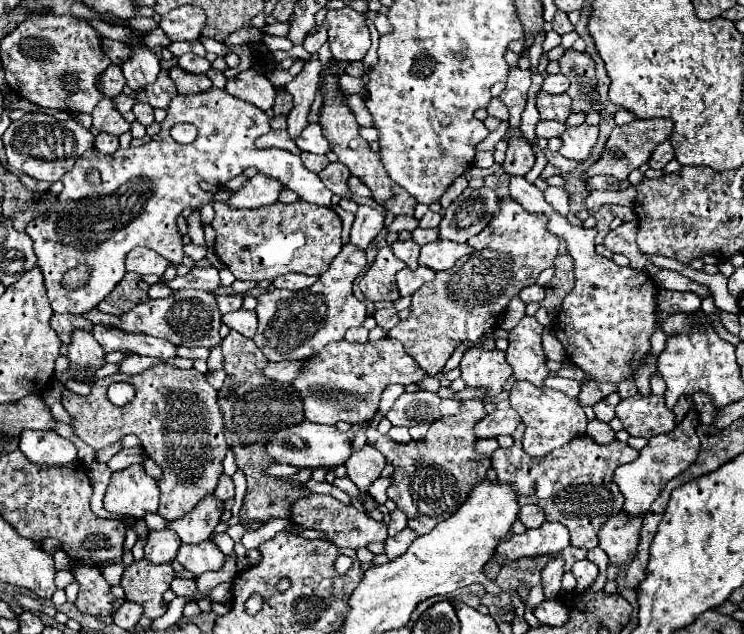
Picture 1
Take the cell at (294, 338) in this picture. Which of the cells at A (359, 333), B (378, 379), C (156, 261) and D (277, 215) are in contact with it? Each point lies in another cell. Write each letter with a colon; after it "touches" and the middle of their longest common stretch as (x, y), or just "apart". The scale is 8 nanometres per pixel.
A: touches (350, 328)
B: touches (322, 348)
C: apart
D: touches (331, 262)

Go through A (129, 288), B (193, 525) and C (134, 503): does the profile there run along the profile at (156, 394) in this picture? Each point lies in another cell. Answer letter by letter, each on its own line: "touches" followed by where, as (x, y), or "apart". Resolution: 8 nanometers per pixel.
A: apart
B: touches (192, 508)
C: touches (159, 495)

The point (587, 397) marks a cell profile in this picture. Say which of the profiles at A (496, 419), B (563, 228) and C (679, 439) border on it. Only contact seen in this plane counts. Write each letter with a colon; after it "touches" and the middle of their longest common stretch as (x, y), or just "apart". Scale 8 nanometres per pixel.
A: apart
B: touches (602, 381)
C: apart

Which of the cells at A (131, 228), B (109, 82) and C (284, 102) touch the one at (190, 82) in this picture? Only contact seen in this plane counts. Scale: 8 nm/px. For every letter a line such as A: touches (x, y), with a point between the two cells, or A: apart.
A: touches (196, 92)
B: apart
C: apart

